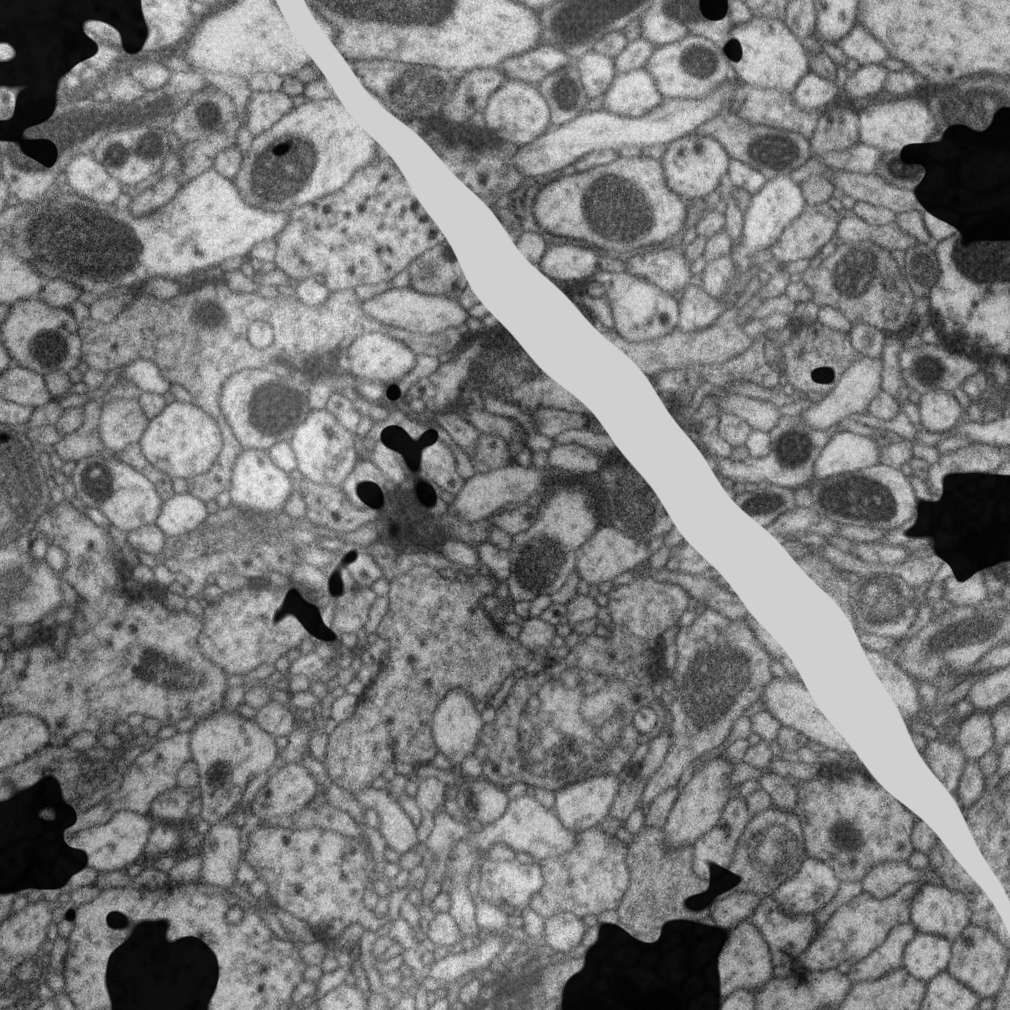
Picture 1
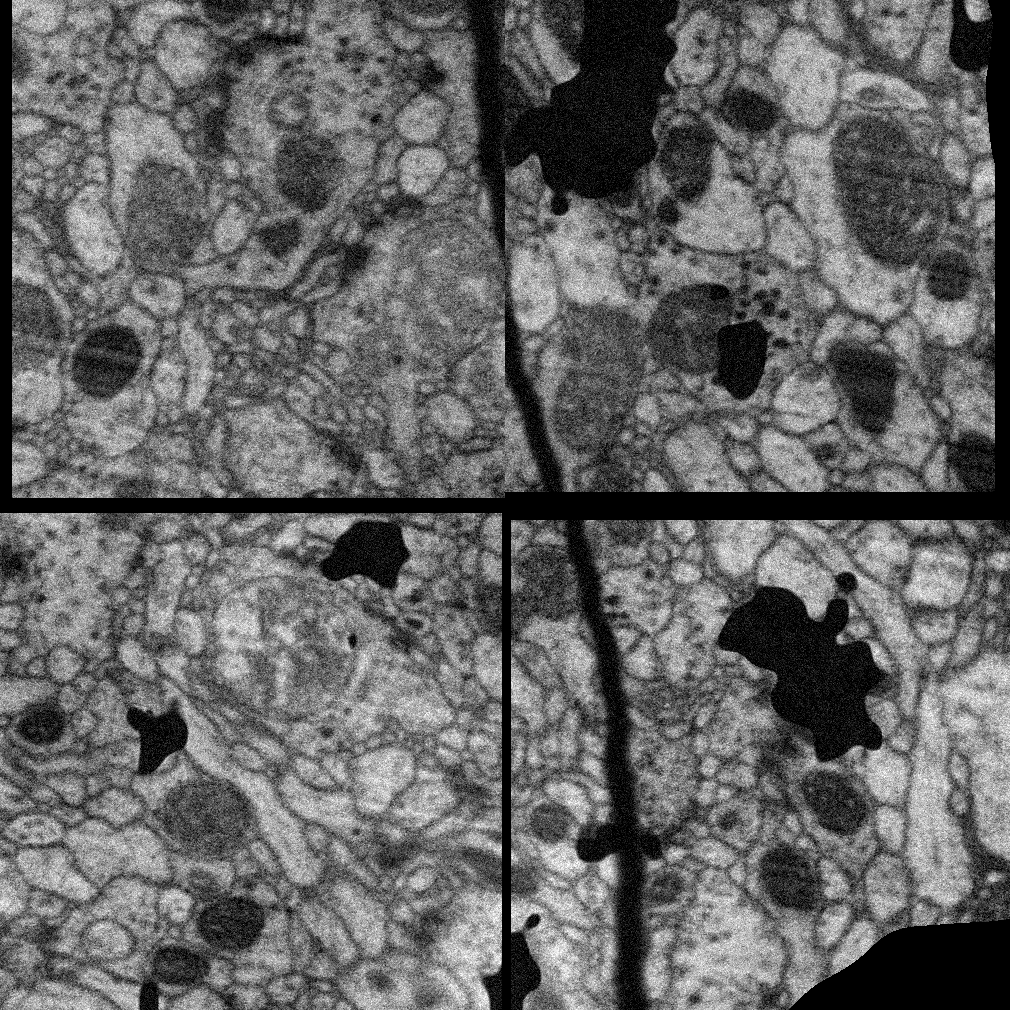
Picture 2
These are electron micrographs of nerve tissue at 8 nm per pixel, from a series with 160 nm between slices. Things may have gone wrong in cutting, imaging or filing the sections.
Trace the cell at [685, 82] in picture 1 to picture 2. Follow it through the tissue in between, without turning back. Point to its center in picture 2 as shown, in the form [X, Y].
[881, 550]

